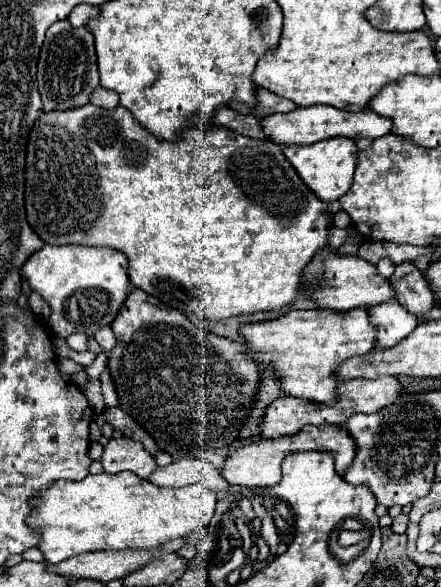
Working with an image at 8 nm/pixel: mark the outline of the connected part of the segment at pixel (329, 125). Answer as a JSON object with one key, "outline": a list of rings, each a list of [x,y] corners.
{"outline":[[[309,106],[309,108],[297,108],[287,114],[273,114],[263,118],[263,130],[265,134],[279,144],[315,144],[319,140],[335,138],[335,136],[345,136],[345,138],[381,138],[391,132],[391,118],[383,118],[371,110],[361,110],[361,112],[349,112],[349,110],[337,110],[331,106]]]}

